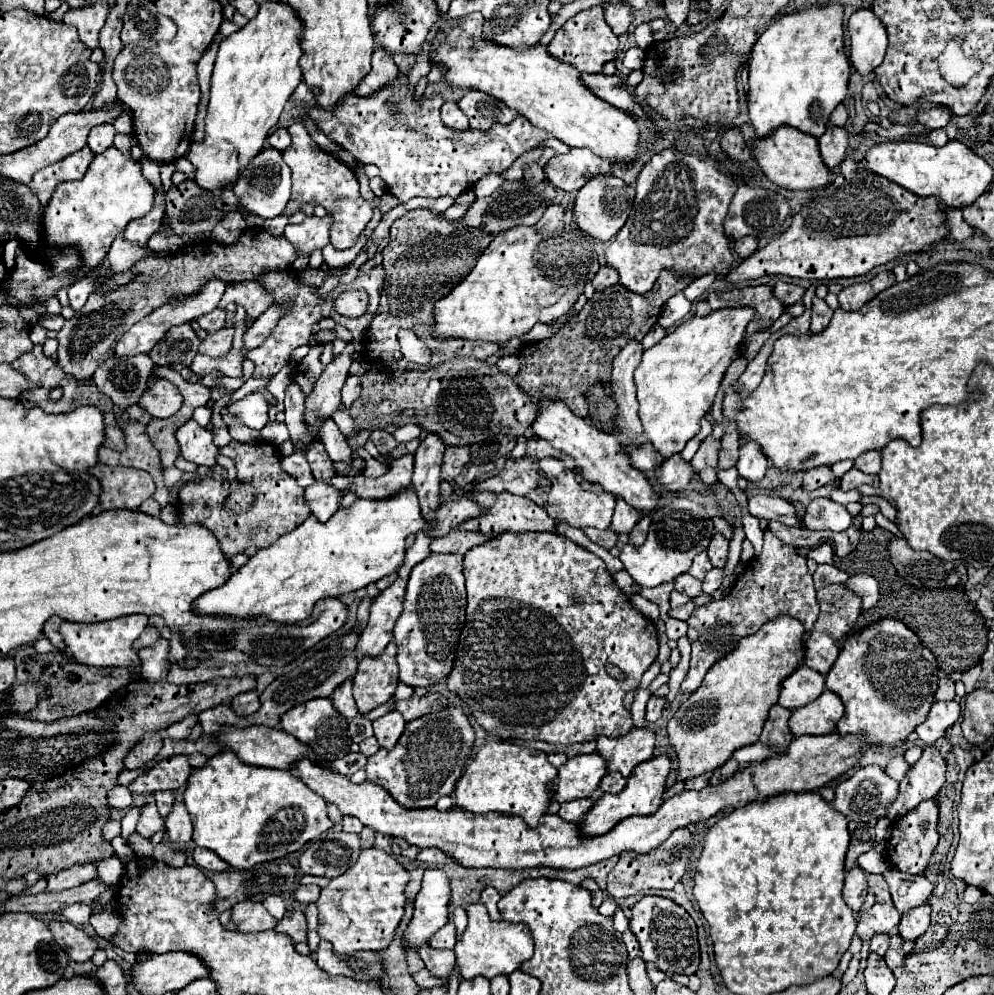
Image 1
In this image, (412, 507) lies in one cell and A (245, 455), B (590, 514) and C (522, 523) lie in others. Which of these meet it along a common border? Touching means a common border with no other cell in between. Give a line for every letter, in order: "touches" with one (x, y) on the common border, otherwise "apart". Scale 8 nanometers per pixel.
A: touches (281, 534)
B: touches (541, 470)
C: touches (485, 506)

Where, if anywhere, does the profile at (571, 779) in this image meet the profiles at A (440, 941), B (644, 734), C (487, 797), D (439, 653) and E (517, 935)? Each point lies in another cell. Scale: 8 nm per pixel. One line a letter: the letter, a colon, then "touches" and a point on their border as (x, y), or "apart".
A: apart
B: touches (604, 759)
C: touches (554, 785)
D: apart
E: apart

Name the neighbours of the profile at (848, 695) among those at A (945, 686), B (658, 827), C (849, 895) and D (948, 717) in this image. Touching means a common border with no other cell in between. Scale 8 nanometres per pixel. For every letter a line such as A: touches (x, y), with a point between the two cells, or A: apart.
A: touches (936, 687)
B: touches (852, 735)
C: apart
D: touches (927, 716)

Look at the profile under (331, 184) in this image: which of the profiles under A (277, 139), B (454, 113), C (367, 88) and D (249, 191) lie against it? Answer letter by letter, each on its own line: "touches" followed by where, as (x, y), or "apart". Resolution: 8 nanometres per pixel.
A: touches (290, 139)
B: apart
C: apart
D: touches (291, 180)

